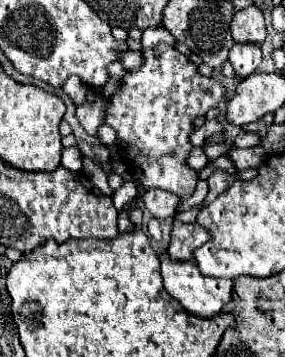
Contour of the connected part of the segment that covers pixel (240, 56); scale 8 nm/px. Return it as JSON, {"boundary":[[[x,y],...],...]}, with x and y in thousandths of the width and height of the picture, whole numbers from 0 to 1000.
{"boundary":[[[821,120],[800,171],[821,188],[821,221],[856,221],[884,210],[912,182],[919,143],[898,120]]]}

